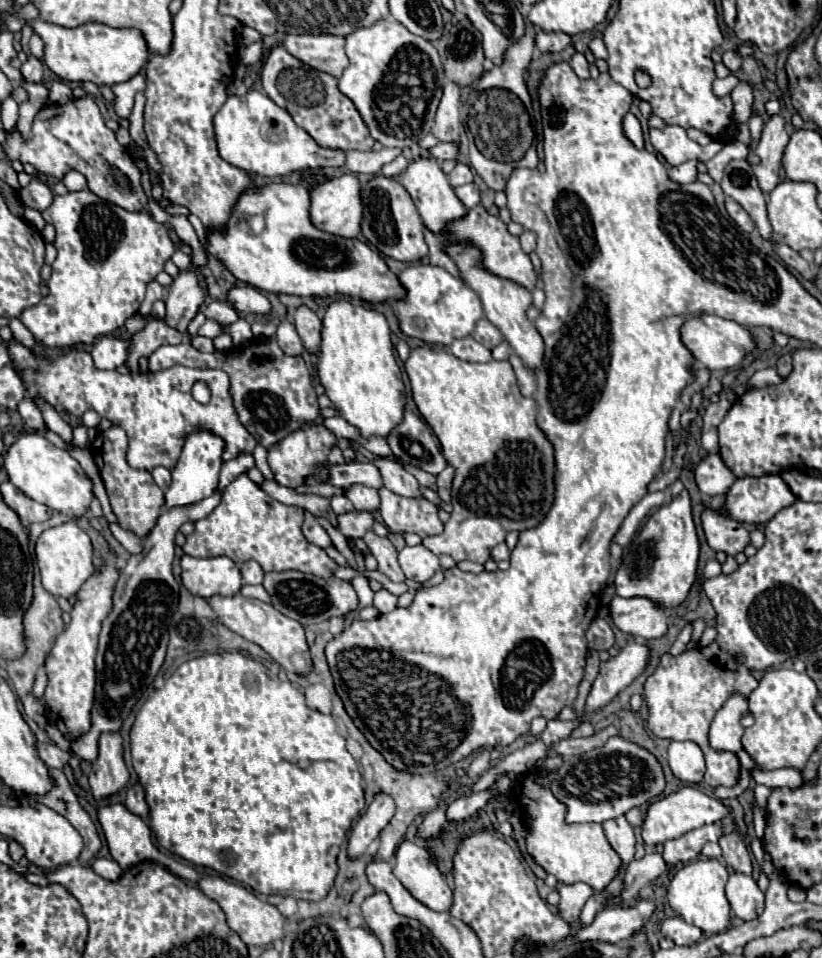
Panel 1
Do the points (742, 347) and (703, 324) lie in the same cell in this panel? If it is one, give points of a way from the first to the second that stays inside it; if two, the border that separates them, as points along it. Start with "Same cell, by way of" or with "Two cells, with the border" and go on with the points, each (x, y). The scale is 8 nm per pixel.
Same cell, by way of (724, 336)

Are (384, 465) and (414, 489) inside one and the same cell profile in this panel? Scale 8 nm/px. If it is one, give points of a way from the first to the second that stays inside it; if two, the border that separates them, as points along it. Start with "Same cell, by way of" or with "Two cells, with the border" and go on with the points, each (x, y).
Same cell, by way of (403, 489)

